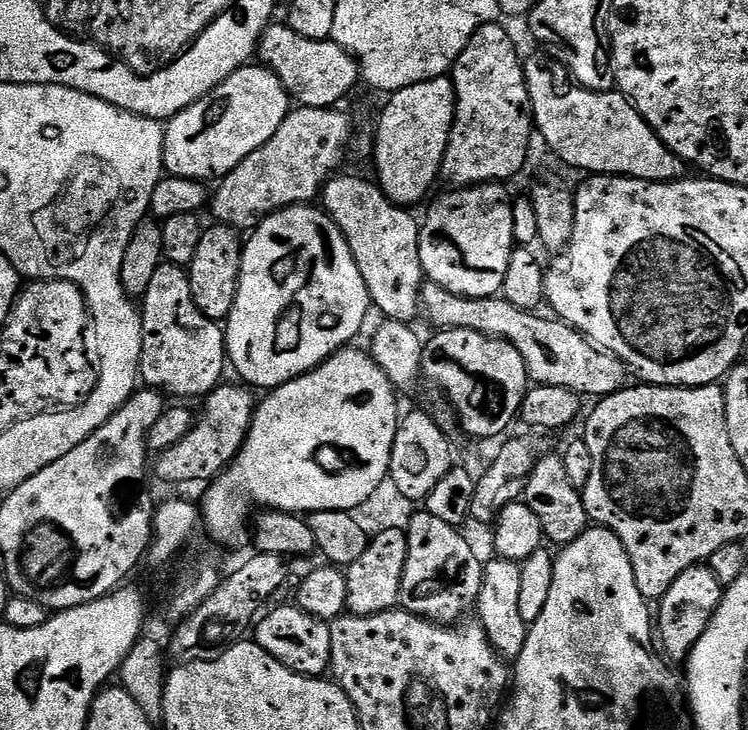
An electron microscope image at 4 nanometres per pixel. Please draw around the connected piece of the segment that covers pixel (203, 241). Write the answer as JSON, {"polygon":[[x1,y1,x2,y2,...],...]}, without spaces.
{"polygon":[[213,223,213,228,205,227,200,233,198,251,194,253,192,263,187,265,190,294,194,298,194,306,207,320,213,322,227,321,238,294,240,281,240,263,242,262,242,236,235,228,227,224]]}

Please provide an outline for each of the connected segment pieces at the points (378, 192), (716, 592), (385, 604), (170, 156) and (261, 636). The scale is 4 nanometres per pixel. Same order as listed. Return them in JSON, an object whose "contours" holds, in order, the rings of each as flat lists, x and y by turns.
{"contours":[[[336,174,332,177,329,177,327,183,324,184,321,189,320,202,326,213,331,217,333,222,342,230,343,236,348,240,348,245,351,246,351,252,355,256,355,261,358,262,358,266,360,271,362,271,363,281,366,282,367,292,369,296,369,301,373,304,373,307,376,307,383,313,382,316,385,319,390,319,394,321,402,321,406,323,413,323,414,318,419,317,420,314,420,290,425,281,424,275,424,267,421,264,421,254,420,254,420,229,421,223,419,219,417,220,409,213,411,212,409,209,402,207,401,205,397,205,393,203,392,200,388,199,388,196,381,190,380,186,375,182,369,179,370,181,360,178,358,176,350,176,348,174]],[[707,563,690,566,690,570,684,570,666,590,666,594,658,602,658,608,654,616,654,624,658,629,658,640,664,643,663,655,669,661,687,661,692,647,702,638,702,634,708,628,716,608,722,602,726,588,720,583,720,579,714,574,714,570]],[[391,528,371,537,364,554,347,567,347,611,354,616,373,616,393,611,400,601,402,574,409,554,408,536]],[[252,67,239,68,210,94,167,121,164,171,168,176,203,182,229,176,254,150,274,138,290,111,290,97,270,68]],[[292,602,274,609,273,612,267,612,259,617,255,625,255,643,260,644,262,650,269,652,278,662,282,662,282,666,303,676,323,677,332,663,329,621,306,614]]]}

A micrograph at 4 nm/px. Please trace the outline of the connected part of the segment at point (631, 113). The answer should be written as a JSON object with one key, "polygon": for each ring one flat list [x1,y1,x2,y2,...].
{"polygon":[[531,62,525,63,524,83,530,94,535,131,562,163,581,168,584,174,632,176,636,180,667,182,685,175,684,161,661,142,623,92,560,88,559,78,550,69]]}

